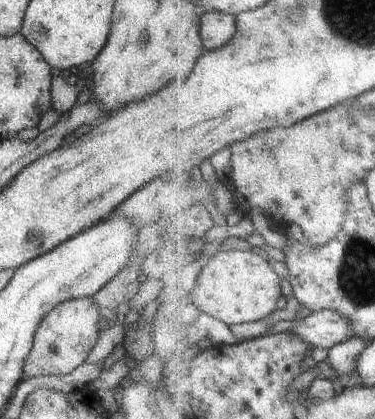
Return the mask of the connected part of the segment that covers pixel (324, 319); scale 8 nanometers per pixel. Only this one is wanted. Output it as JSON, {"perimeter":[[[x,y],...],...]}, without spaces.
{"perimeter":[[[337,310],[313,312],[304,319],[295,319],[282,327],[288,333],[302,337],[312,346],[330,350],[353,336],[353,326]]]}

